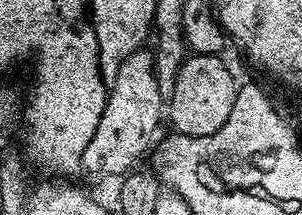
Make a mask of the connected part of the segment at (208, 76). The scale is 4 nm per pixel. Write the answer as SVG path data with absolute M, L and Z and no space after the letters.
M192 53L184 60L178 69L174 81L174 93L166 103L167 118L172 118L172 123L177 132L182 135L209 135L230 117L234 109L238 82L232 76L232 71L213 53Z

